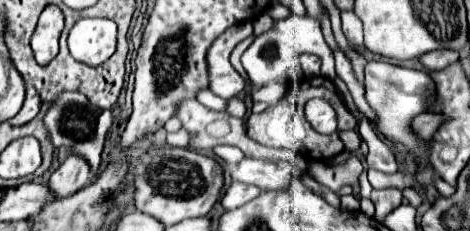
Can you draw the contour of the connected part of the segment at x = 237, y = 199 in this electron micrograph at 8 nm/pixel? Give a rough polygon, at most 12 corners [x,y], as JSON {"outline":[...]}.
{"outline":[[232,182],[220,204],[232,210],[250,202],[260,188]]}

